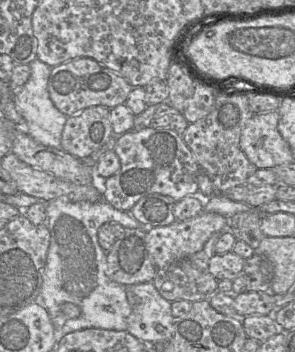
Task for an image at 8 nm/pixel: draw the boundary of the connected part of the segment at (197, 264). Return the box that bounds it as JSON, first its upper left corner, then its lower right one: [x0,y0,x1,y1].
[152,232,224,302]

